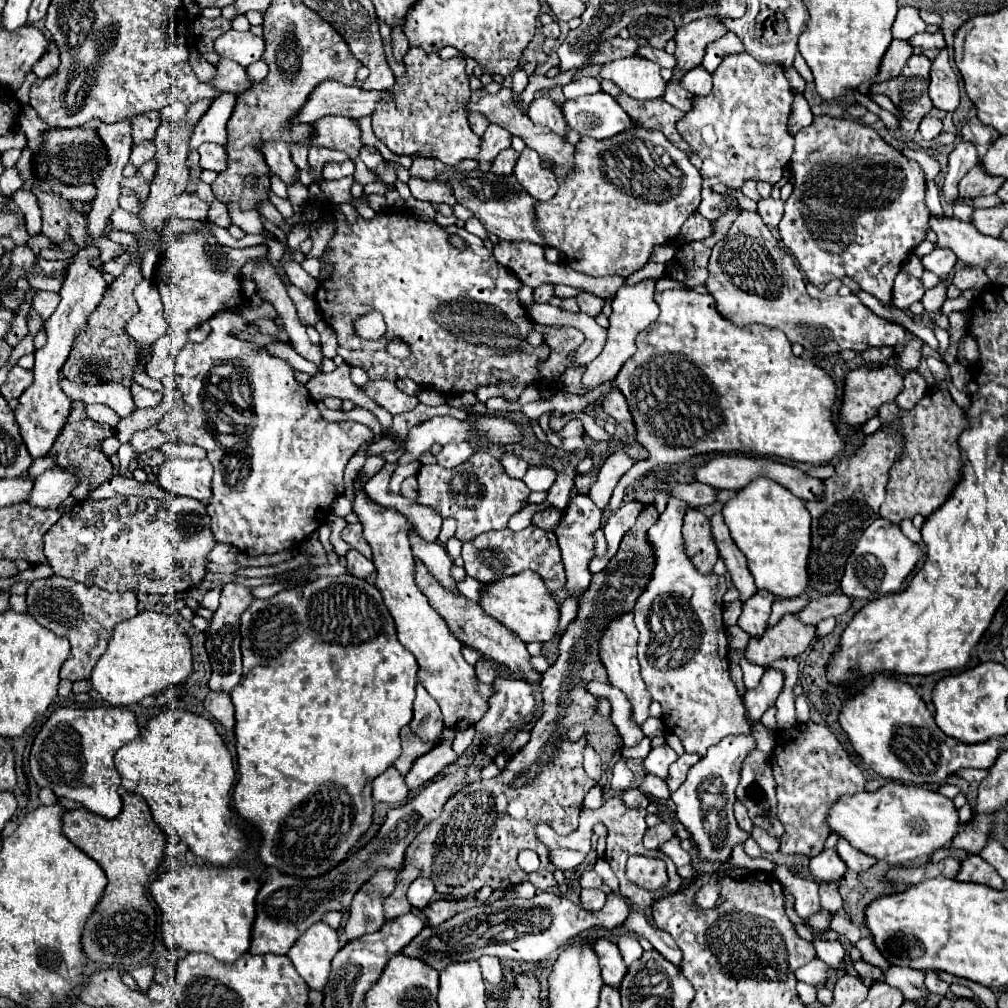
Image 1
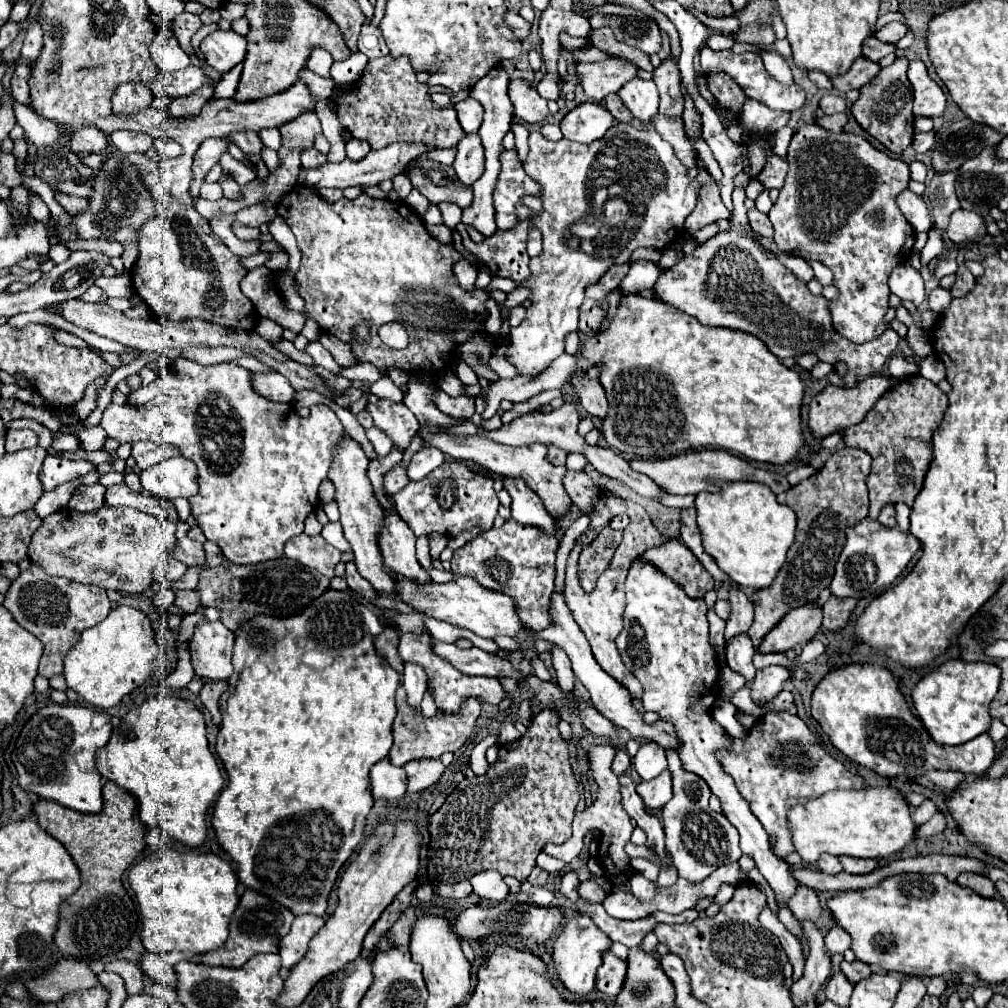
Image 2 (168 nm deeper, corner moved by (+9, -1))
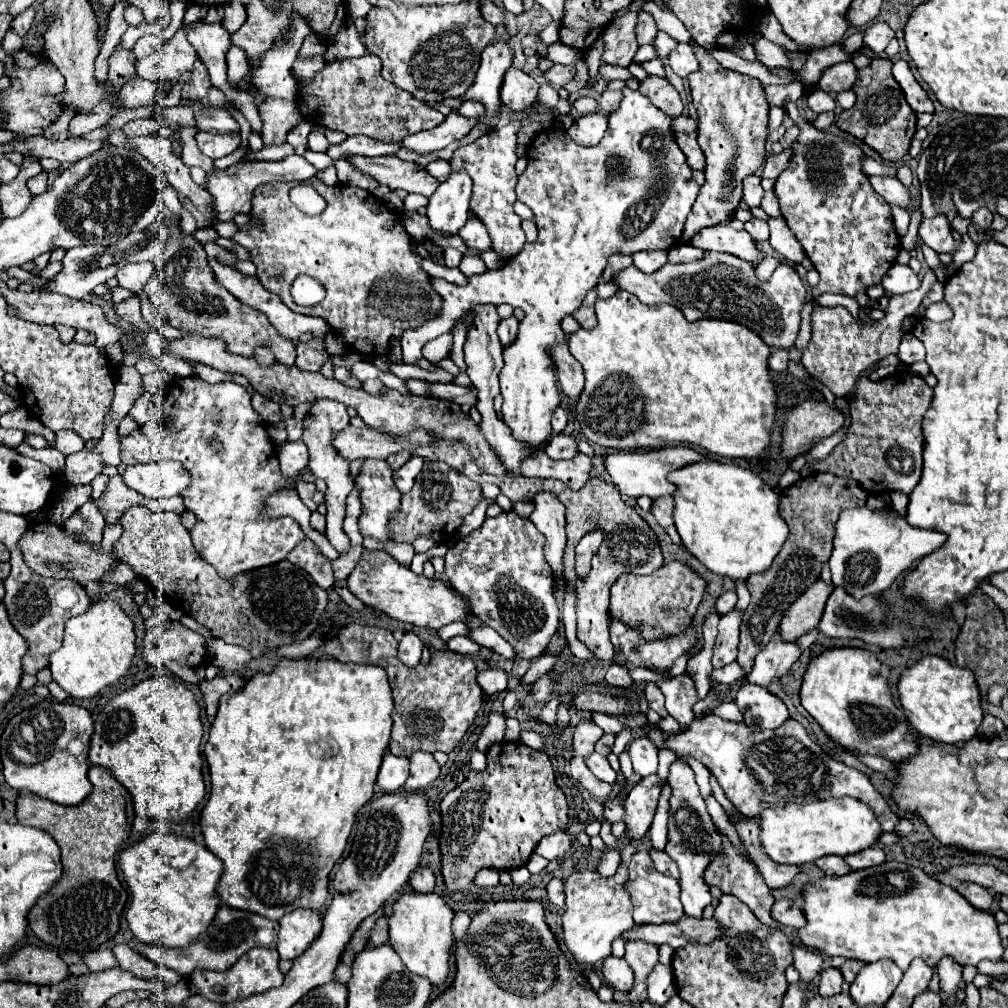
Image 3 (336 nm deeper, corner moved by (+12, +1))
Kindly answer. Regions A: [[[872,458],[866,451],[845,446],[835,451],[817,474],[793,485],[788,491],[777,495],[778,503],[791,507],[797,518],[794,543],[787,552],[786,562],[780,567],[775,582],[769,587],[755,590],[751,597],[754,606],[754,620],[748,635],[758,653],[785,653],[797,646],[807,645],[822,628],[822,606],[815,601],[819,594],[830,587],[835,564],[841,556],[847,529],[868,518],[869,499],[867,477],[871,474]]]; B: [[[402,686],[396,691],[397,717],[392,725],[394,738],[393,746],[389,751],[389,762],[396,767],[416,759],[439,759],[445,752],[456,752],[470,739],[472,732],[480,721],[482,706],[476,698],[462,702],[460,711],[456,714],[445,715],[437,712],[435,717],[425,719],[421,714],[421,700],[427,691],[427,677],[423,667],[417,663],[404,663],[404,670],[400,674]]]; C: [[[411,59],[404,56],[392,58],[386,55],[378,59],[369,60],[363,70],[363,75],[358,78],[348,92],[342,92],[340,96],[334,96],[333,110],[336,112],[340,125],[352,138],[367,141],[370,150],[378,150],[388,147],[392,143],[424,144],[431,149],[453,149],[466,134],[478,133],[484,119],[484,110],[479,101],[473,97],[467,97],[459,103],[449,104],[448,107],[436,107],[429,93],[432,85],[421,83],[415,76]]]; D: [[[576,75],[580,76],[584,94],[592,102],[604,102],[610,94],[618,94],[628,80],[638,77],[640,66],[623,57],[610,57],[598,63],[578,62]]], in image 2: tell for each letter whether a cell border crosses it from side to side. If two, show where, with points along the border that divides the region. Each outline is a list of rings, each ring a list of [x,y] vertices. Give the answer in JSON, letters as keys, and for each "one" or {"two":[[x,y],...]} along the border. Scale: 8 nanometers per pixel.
{"A":{"two":[[814,603],[806,602],[789,610],[762,637],[757,648]]},"B":{"two":[[402,685],[406,702],[420,715]]},"C":{"two":[[454,105],[458,123],[465,134]]},"D":"one"}

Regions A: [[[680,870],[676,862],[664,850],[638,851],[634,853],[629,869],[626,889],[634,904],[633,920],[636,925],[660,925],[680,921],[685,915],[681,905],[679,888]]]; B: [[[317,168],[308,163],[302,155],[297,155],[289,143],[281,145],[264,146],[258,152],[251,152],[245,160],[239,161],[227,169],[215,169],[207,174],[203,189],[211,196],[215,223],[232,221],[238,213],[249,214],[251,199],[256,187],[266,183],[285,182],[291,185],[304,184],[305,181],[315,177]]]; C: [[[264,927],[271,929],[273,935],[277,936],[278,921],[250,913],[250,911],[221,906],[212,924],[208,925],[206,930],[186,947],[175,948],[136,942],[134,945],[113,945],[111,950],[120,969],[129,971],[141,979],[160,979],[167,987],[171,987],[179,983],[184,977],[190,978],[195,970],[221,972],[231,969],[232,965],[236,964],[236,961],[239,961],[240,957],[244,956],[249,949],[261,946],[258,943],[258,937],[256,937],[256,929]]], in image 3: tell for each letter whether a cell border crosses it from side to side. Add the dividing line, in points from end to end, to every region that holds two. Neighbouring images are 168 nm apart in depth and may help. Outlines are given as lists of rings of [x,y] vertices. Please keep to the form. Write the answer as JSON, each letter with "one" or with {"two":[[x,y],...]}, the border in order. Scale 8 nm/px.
{"A":{"two":[[649,851],[649,857],[655,868],[678,880]]},"B":{"two":[[295,152],[284,155],[277,160],[245,160]]},"C":{"two":[[133,945],[142,955],[162,967],[174,970],[183,977]]}}

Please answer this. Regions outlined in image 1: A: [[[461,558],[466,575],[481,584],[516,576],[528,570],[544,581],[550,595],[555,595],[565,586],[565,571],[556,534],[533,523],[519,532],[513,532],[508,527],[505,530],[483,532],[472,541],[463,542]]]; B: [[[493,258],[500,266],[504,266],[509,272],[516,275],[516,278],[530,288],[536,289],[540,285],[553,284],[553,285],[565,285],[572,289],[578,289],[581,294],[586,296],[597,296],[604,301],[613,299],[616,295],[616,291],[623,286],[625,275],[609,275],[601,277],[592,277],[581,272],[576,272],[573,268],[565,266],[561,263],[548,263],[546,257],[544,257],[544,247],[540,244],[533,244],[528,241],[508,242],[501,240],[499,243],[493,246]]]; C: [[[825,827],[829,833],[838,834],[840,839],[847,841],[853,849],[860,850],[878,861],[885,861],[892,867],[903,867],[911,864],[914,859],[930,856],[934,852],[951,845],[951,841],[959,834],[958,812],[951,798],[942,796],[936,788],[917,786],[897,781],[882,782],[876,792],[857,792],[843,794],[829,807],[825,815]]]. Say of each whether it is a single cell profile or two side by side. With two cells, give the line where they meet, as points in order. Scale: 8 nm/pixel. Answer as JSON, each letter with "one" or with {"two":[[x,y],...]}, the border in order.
{"A":"one","B":"one","C":"one"}

